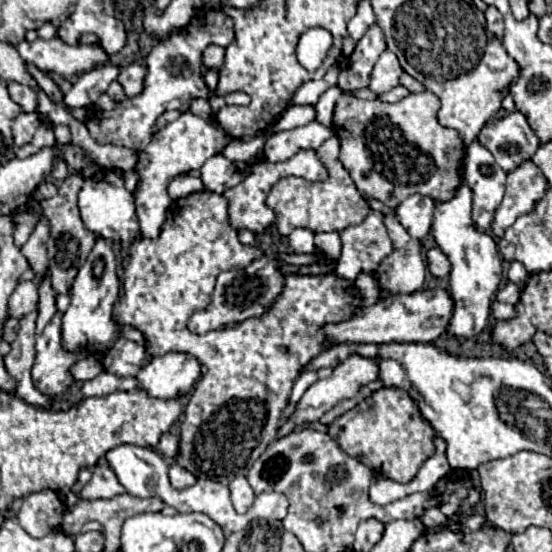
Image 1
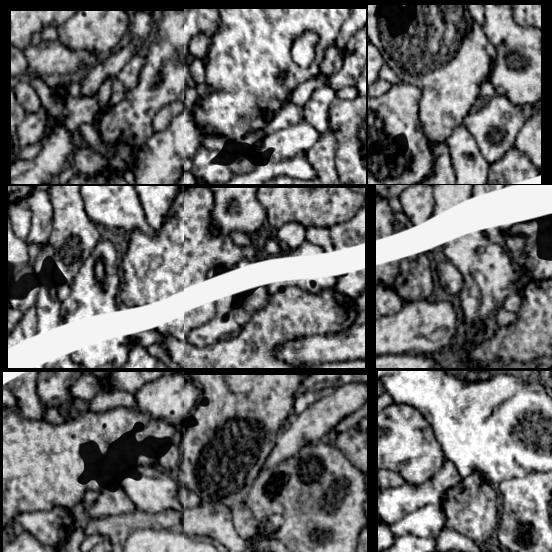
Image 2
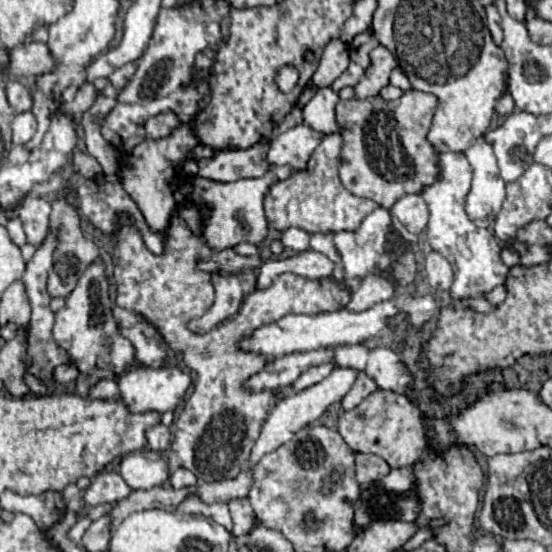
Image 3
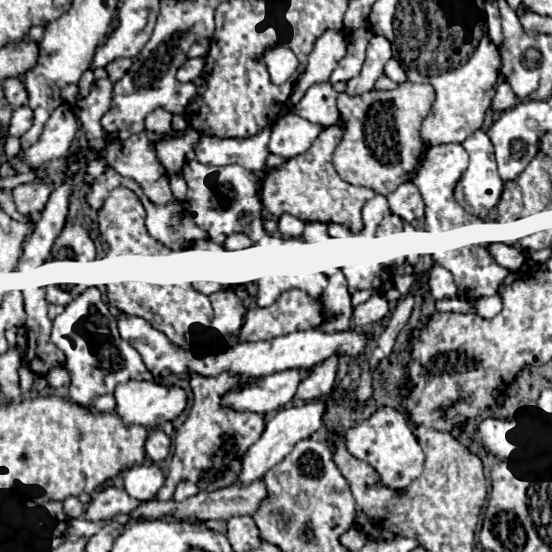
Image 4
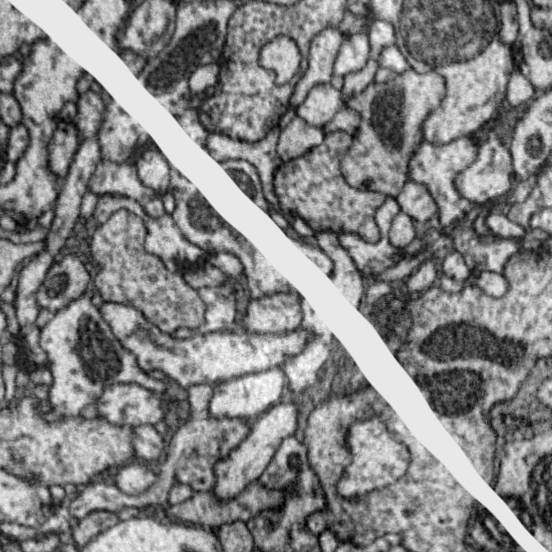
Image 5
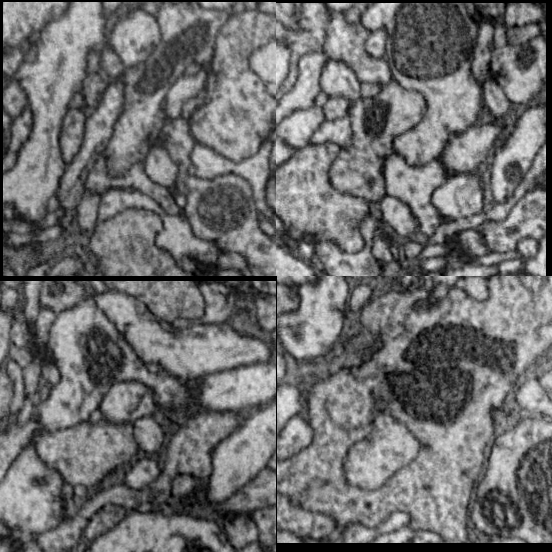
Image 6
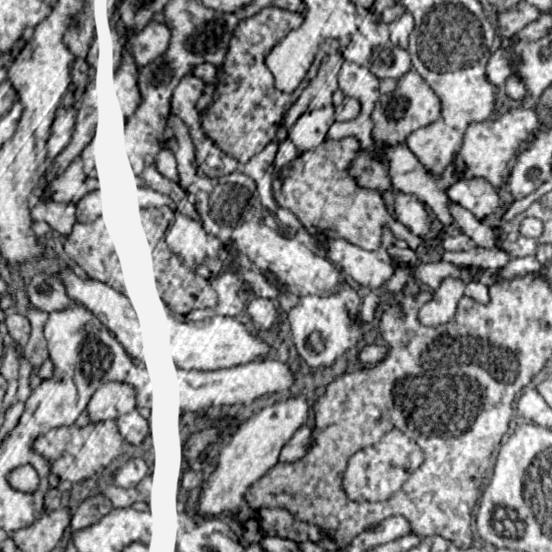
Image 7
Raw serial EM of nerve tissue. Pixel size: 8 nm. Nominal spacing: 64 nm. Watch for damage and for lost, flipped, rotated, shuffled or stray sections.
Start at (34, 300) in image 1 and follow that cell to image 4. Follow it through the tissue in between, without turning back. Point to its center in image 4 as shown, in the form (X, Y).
(12, 314)

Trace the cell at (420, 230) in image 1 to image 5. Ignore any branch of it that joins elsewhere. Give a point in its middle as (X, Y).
(415, 201)

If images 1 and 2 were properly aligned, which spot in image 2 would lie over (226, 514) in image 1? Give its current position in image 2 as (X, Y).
(229, 534)

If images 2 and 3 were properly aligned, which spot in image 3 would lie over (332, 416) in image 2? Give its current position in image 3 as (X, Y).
(330, 398)

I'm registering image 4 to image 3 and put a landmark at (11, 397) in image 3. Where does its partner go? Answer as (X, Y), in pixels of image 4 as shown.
(12, 401)

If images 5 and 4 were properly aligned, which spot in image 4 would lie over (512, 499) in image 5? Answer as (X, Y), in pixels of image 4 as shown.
(504, 515)

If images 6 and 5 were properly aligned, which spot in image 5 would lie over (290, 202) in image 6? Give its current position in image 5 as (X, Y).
(306, 193)

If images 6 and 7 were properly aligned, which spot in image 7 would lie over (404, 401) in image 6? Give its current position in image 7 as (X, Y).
(414, 409)

